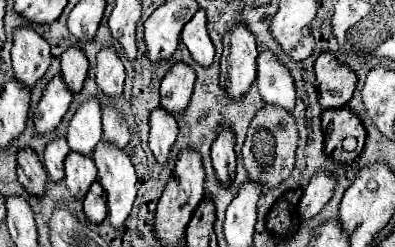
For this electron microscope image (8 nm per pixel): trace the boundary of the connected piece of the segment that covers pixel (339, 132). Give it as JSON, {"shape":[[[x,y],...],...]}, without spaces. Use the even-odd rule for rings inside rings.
{"shape":[[[348,106],[324,110],[322,130],[324,130],[324,138],[326,138],[326,152],[330,156],[334,156],[336,160],[340,160],[342,164],[352,162],[362,152],[366,128],[362,126],[360,118]],[[348,136],[354,136],[358,140],[358,148],[354,152],[346,152],[342,148],[342,140],[348,138]]]}

